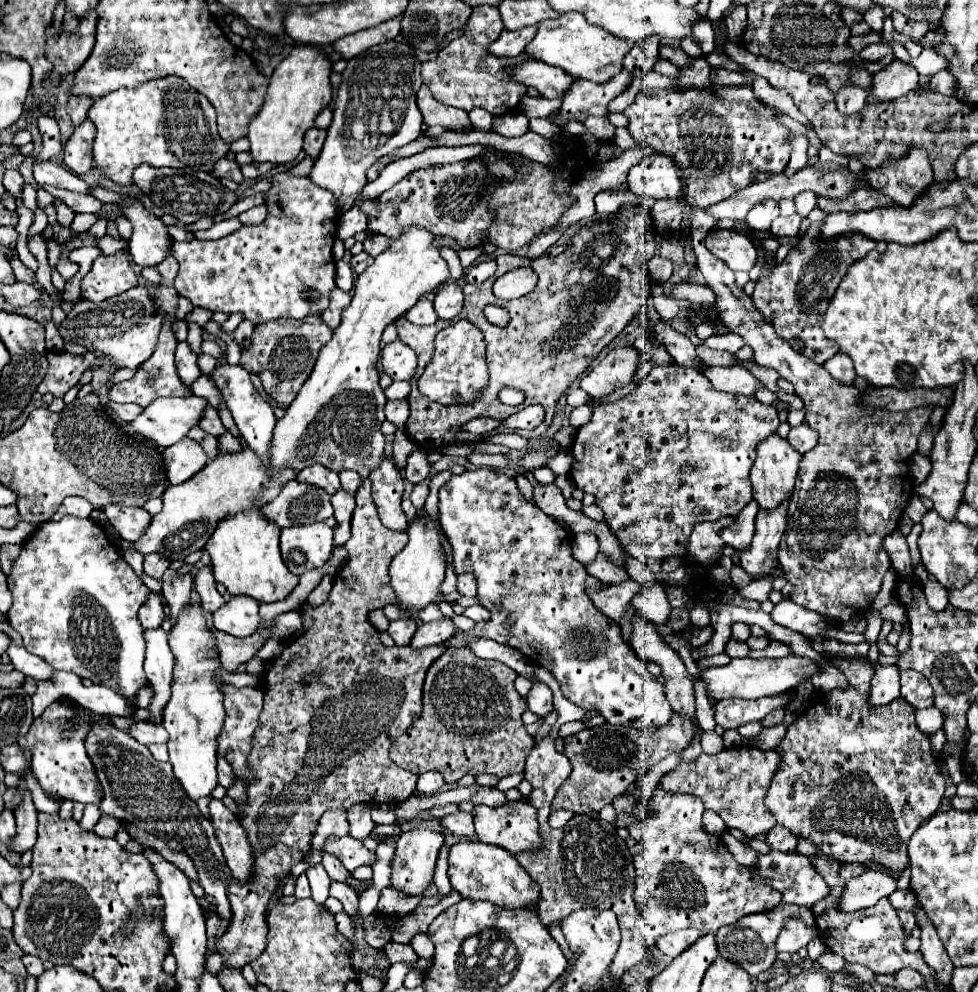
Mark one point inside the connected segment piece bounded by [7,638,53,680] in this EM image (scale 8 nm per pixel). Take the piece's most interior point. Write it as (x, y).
(31, 665)

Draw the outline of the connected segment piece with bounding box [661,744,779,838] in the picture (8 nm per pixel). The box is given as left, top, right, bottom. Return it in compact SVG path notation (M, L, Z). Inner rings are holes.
M746 744L725 749L715 755L703 753L693 764L681 763L661 778L661 784L667 792L685 792L701 796L705 808L717 812L729 828L739 828L747 838L757 838L769 834L769 830L777 824L763 804L769 780L777 770L777 762L779 755L775 750L763 751ZM767 762L769 766L765 766Z

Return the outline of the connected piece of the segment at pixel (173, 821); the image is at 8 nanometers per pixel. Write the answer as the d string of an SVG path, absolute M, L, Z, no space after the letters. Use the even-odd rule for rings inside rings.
M93 724L93 734L85 738L85 748L105 790L105 796L99 804L101 812L135 824L145 832L153 832L153 836L161 836L163 840L177 840L193 860L199 874L199 884L203 886L205 894L215 898L217 916L223 922L229 922L231 904L227 890L233 882L233 874L229 872L213 824L201 816L197 804L185 798L183 788L173 776L173 766L169 762L155 760L147 746L139 744L131 734L119 728L109 728L107 724Z

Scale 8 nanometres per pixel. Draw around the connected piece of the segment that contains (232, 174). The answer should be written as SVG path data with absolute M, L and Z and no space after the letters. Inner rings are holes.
M229 158L217 160L213 170L211 170L211 174L219 176L219 178L231 178L235 182L243 182L243 174L239 170L239 164L235 160L229 160Z

